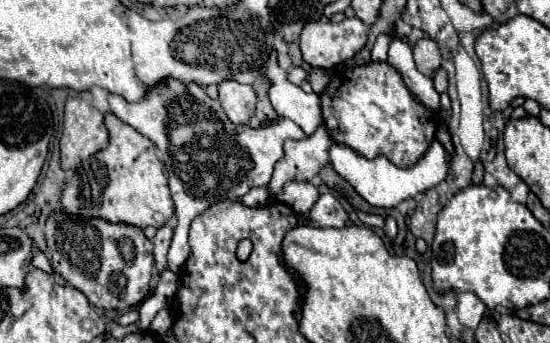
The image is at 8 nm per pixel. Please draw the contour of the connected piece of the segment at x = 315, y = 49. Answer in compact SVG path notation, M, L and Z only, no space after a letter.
M345 18L341 22L329 22L329 20L311 22L303 28L299 38L303 60L313 68L325 68L325 70L353 58L365 44L367 44L367 28L359 18Z

